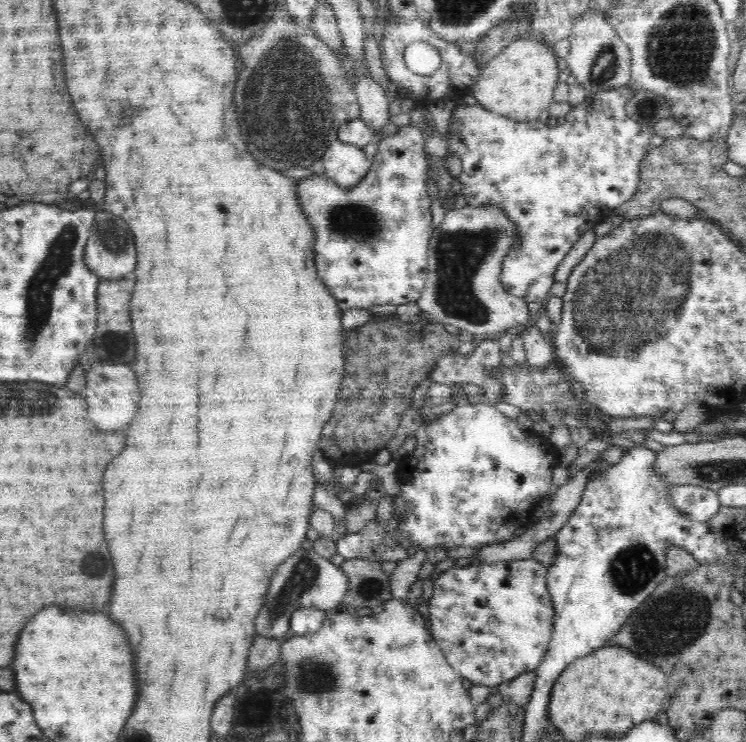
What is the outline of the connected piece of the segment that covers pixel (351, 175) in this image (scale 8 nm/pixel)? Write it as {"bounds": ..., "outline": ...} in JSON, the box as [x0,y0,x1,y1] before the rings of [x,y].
{"bounds":[320,139,372,188],"outline":[[[340,139],[330,143],[320,160],[321,173],[342,188],[356,186],[371,169],[372,160],[361,147],[342,142]]]}

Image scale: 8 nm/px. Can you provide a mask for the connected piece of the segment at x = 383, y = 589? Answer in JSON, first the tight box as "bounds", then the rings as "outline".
{"bounds":[342,560,392,611],"outline":[[[345,560],[342,569],[349,582],[343,604],[347,605],[350,611],[356,608],[382,609],[388,600],[392,600],[390,574],[382,570],[378,561]]]}

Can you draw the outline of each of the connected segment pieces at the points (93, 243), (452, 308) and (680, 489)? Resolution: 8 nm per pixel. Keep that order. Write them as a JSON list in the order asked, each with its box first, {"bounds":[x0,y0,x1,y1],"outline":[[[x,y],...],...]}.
[{"bounds":[84,209,137,280],"outline":[[[95,209],[95,218],[85,246],[84,264],[102,280],[122,278],[137,263],[136,247],[128,223],[104,209]]]},{"bounds":[418,204,532,340],"outline":[[[484,204],[484,206],[470,206],[460,210],[446,210],[445,217],[439,225],[434,228],[429,242],[428,255],[428,278],[420,298],[418,306],[424,313],[428,313],[436,322],[451,324],[460,331],[466,331],[474,337],[482,340],[498,339],[509,328],[516,325],[527,326],[532,323],[528,313],[527,302],[520,297],[515,297],[504,290],[502,285],[501,270],[502,261],[506,253],[517,241],[519,234],[516,225],[509,219],[503,208],[495,204]]]},{"bounds":[668,484,721,522],"outline":[[[692,484],[669,485],[668,499],[684,517],[698,522],[706,522],[721,507],[717,491]]]}]

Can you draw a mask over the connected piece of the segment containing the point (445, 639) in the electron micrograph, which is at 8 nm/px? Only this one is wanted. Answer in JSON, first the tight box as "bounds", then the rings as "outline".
{"bounds":[428,558,555,687],"outline":[[[528,558],[450,568],[434,581],[428,603],[431,635],[462,679],[476,686],[498,687],[540,666],[548,652],[555,615],[546,576],[547,568],[540,561]]]}

